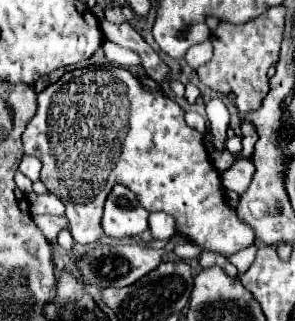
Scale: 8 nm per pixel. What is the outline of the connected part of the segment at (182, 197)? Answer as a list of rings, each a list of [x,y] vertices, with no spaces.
[[[90,65],[64,73],[56,83],[38,93],[36,115],[22,133],[24,155],[34,155],[42,161],[40,181],[66,207],[70,233],[76,243],[98,243],[104,235],[100,227],[104,201],[116,183],[128,185],[148,211],[164,211],[176,219],[178,233],[214,253],[238,253],[254,243],[254,231],[240,221],[236,211],[224,201],[224,187],[216,167],[210,163],[204,133],[188,127],[184,111],[158,89],[144,89],[136,75],[124,67]]]

